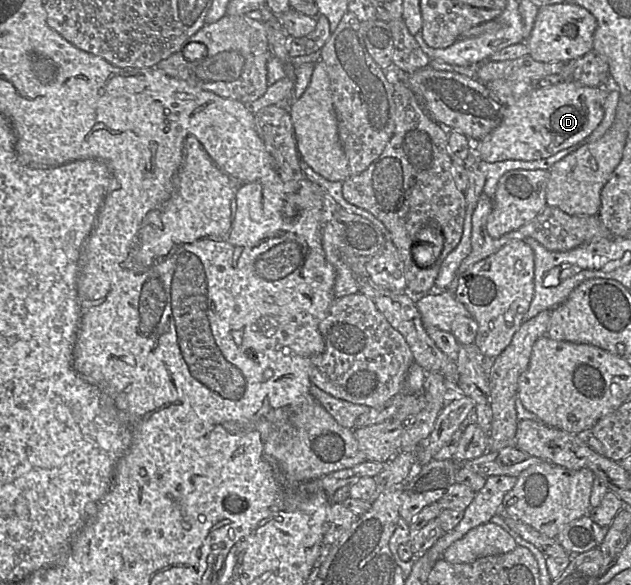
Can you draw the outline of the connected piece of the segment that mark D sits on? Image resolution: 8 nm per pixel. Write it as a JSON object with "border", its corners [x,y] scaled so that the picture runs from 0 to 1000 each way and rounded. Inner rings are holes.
{"border":[[[897,140],[870,149],[848,149],[808,181],[800,181],[799,197],[789,215],[765,238],[750,244],[750,256],[761,274],[784,279],[800,274],[857,274],[906,251],[933,234],[957,200],[962,149],[932,149]]]}

